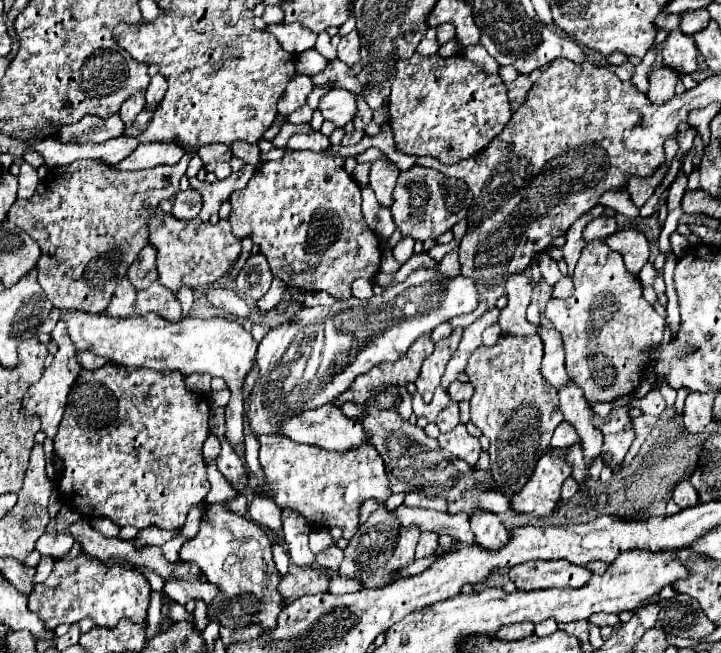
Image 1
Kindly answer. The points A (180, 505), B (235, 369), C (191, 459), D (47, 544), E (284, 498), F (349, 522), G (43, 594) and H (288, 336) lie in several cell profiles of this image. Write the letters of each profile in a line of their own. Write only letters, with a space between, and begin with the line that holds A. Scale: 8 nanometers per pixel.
A C
B
D
E F
G
H

